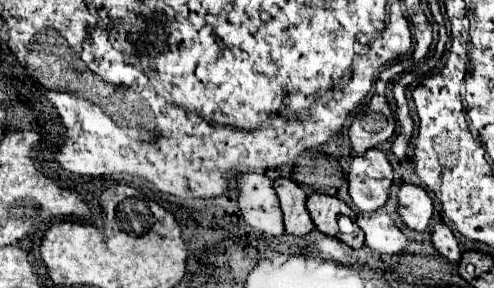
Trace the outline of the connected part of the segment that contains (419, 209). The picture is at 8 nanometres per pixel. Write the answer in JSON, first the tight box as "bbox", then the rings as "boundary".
{"bbox":[397,184,435,232],"boundary":[[[403,184],[397,196],[399,196],[399,214],[403,222],[417,232],[425,232],[435,212],[429,192],[415,184]]]}

